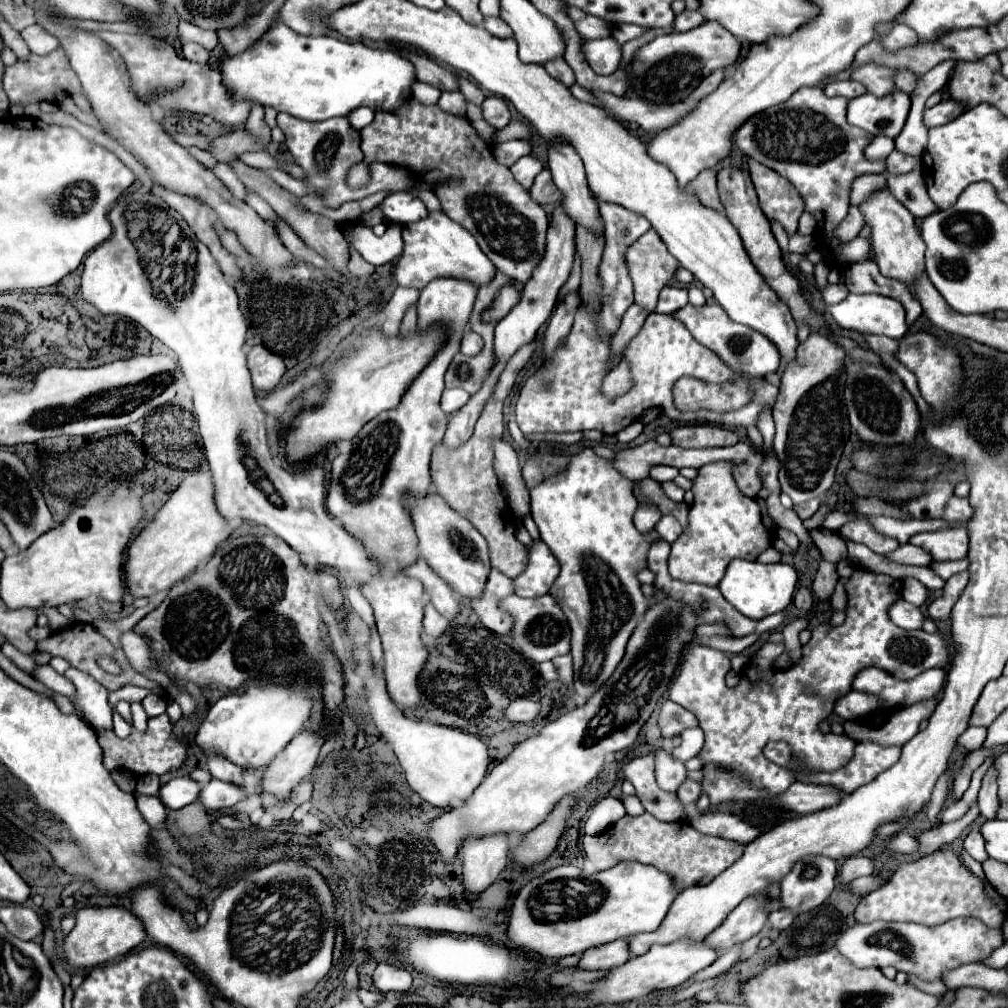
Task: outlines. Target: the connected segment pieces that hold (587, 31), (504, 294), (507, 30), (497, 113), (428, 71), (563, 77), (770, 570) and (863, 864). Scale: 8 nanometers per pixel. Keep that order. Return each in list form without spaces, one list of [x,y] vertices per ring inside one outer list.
[[[565,5],[565,9],[583,38],[597,39],[610,36],[611,25],[607,22],[569,5]]]
[[[505,285],[505,289],[501,289],[499,297],[495,299],[493,307],[489,311],[485,311],[483,321],[499,321],[499,319],[503,319],[515,307],[517,301],[519,301],[517,289],[511,287],[511,285]]]
[[[487,17],[487,19],[483,21],[483,25],[485,25],[485,29],[487,29],[489,33],[493,33],[493,35],[497,35],[497,37],[513,37],[511,27],[509,27],[503,19],[499,19],[499,17]]]
[[[487,97],[483,101],[483,117],[497,129],[503,129],[511,121],[509,107],[501,97]]]
[[[407,55],[407,57],[413,59],[419,81],[437,87],[439,91],[459,91],[459,81],[449,69],[441,67],[439,63],[433,63],[433,59],[425,59],[423,55]]]
[[[555,59],[553,63],[545,63],[545,69],[551,77],[555,77],[557,81],[561,81],[563,85],[571,87],[575,85],[575,75],[573,75],[573,69],[565,63],[565,59]]]
[[[735,559],[729,563],[725,577],[719,583],[719,589],[723,597],[733,603],[737,611],[741,611],[749,619],[763,619],[767,615],[783,611],[795,593],[797,585],[797,571],[789,563],[773,563],[773,565],[763,565],[759,561],[743,561]]]
[[[853,855],[845,861],[841,873],[837,875],[837,881],[845,879],[845,881],[853,881],[857,877],[863,877],[863,875],[871,875],[873,873],[873,859],[865,857],[865,855]]]

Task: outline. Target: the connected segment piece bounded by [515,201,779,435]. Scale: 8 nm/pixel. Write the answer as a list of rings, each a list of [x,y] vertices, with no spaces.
[[[599,203],[601,217],[605,219],[605,251],[599,267],[599,281],[603,287],[601,293],[601,311],[597,321],[591,319],[591,315],[585,311],[583,305],[579,305],[579,311],[575,315],[575,323],[571,327],[571,333],[563,339],[563,343],[555,349],[555,353],[547,359],[533,377],[527,379],[527,383],[521,389],[515,415],[517,423],[523,433],[549,433],[549,431],[585,431],[585,429],[597,429],[605,435],[615,435],[621,429],[625,429],[631,421],[641,415],[641,411],[649,407],[661,407],[669,419],[673,421],[707,421],[707,423],[719,423],[725,427],[749,427],[757,425],[757,419],[765,407],[773,409],[779,389],[773,387],[767,381],[749,381],[749,385],[755,389],[755,399],[749,403],[749,407],[743,407],[741,411],[733,413],[715,413],[715,411],[677,411],[673,405],[671,389],[675,381],[683,375],[697,377],[701,381],[709,383],[723,383],[729,379],[735,379],[731,367],[725,367],[721,359],[713,355],[707,347],[697,343],[693,335],[687,331],[687,327],[675,319],[673,315],[649,315],[643,329],[639,331],[637,339],[629,343],[625,349],[623,359],[629,359],[631,373],[635,379],[635,387],[617,397],[607,399],[601,393],[601,383],[607,373],[607,359],[609,359],[609,339],[617,331],[623,313],[633,303],[633,283],[629,277],[629,269],[625,265],[625,253],[629,245],[633,245],[643,233],[651,229],[651,223],[617,205],[617,203]]]

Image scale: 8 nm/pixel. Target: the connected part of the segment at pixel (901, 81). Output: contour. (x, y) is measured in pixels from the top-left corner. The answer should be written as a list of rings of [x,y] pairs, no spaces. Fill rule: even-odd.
[[[897,71],[895,83],[897,83],[897,87],[899,87],[901,91],[911,93],[913,87],[915,87],[915,83],[917,83],[917,75],[909,75],[909,71]]]

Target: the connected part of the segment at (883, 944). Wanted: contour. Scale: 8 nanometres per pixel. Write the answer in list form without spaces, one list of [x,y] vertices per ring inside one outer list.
[[[957,917],[957,919],[953,919],[945,925],[937,925],[937,927],[927,927],[927,925],[917,925],[917,923],[887,923],[887,921],[877,921],[877,923],[869,923],[869,925],[857,923],[839,935],[837,949],[841,951],[841,955],[845,955],[857,967],[879,967],[881,969],[881,967],[893,965],[897,971],[913,973],[923,981],[937,981],[937,979],[941,979],[941,975],[945,971],[951,971],[959,965],[981,963],[1003,943],[1005,941],[1003,941],[1001,929],[991,929],[973,917]]]

